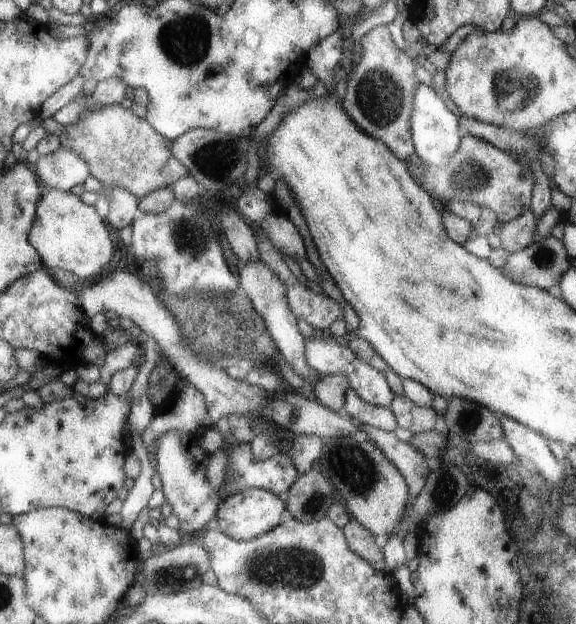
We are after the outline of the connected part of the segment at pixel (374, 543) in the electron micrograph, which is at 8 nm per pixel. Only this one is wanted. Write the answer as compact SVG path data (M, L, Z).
M350 518L341 528L348 549L368 562L375 570L383 571L382 546L385 537L372 536L355 519Z

